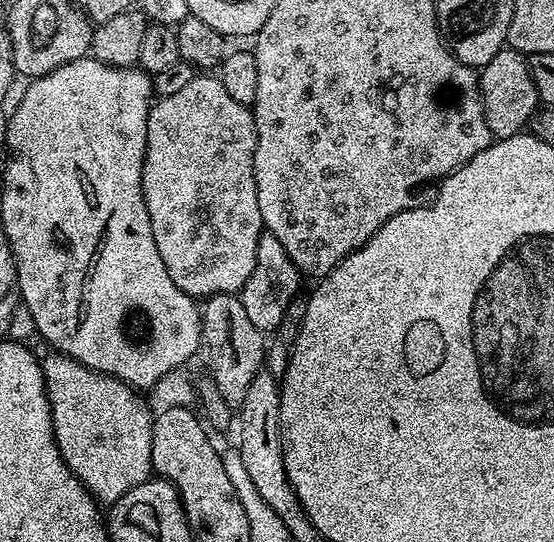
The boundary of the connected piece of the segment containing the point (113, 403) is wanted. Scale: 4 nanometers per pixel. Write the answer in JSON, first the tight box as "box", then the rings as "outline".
{"box":[41,351,154,506],"outline":[[[57,351],[41,362],[60,455],[99,506],[114,505],[132,487],[151,480],[154,417],[134,386],[97,373]]]}

